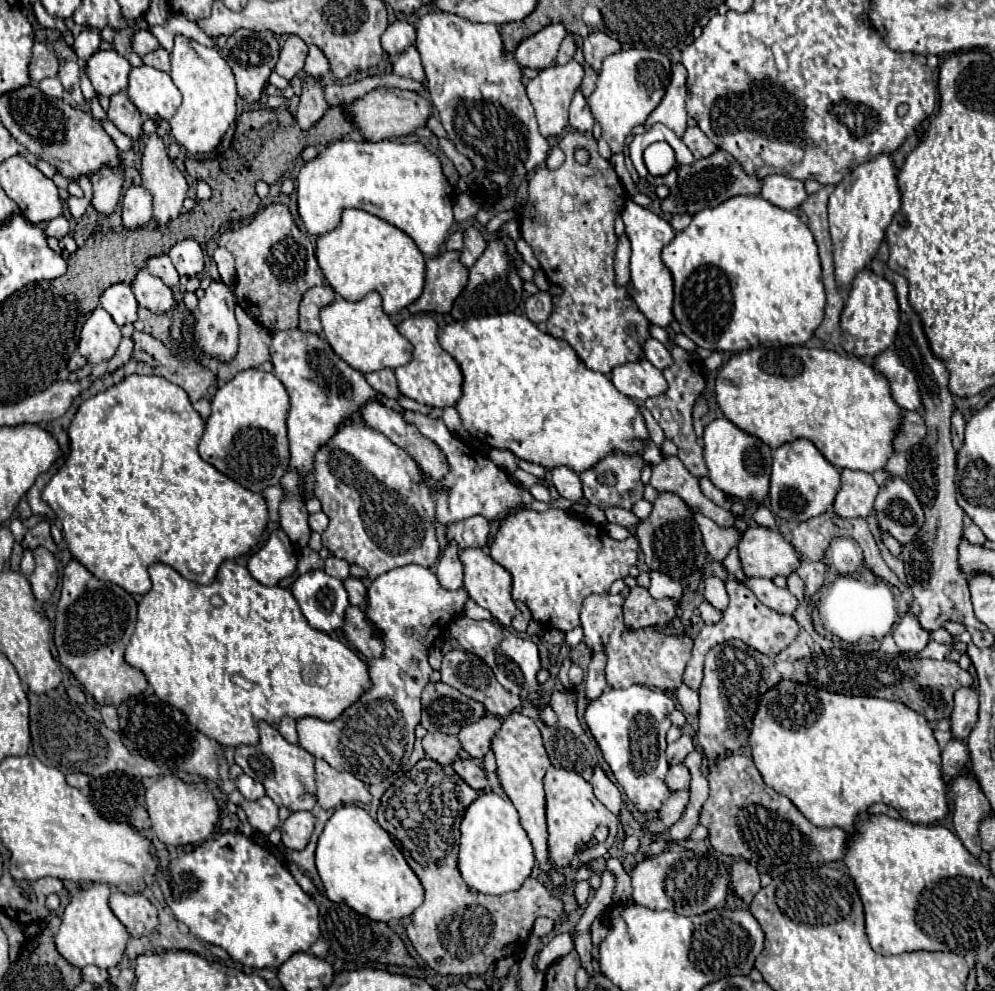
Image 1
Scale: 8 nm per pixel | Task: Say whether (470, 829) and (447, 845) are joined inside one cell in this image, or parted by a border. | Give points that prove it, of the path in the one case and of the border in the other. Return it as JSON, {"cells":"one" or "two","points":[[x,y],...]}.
{"cells":"two","points":[[479,793],[475,801],[465,809],[465,814],[461,819],[459,827],[458,868],[463,881],[471,889],[493,896],[517,891],[530,876]]}

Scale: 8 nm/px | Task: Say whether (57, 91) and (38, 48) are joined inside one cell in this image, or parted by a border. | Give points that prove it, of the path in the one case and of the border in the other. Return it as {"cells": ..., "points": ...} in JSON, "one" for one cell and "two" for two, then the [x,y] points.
{"cells":"two","points":[[38,85],[43,79],[56,77]]}

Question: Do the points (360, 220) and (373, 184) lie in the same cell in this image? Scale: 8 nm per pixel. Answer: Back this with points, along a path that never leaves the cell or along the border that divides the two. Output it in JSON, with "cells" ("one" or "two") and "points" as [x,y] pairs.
{"cells":"two","points":[[334,229],[340,223],[341,213],[348,208],[362,209],[389,223]]}

